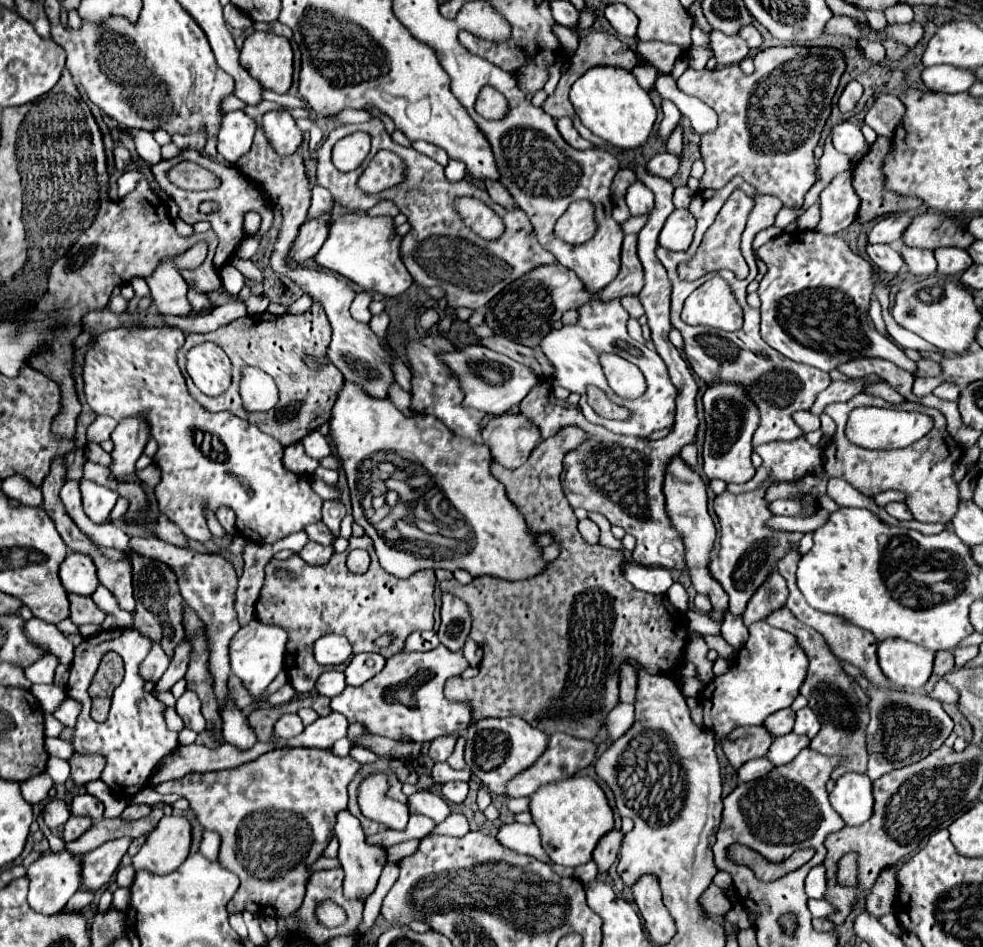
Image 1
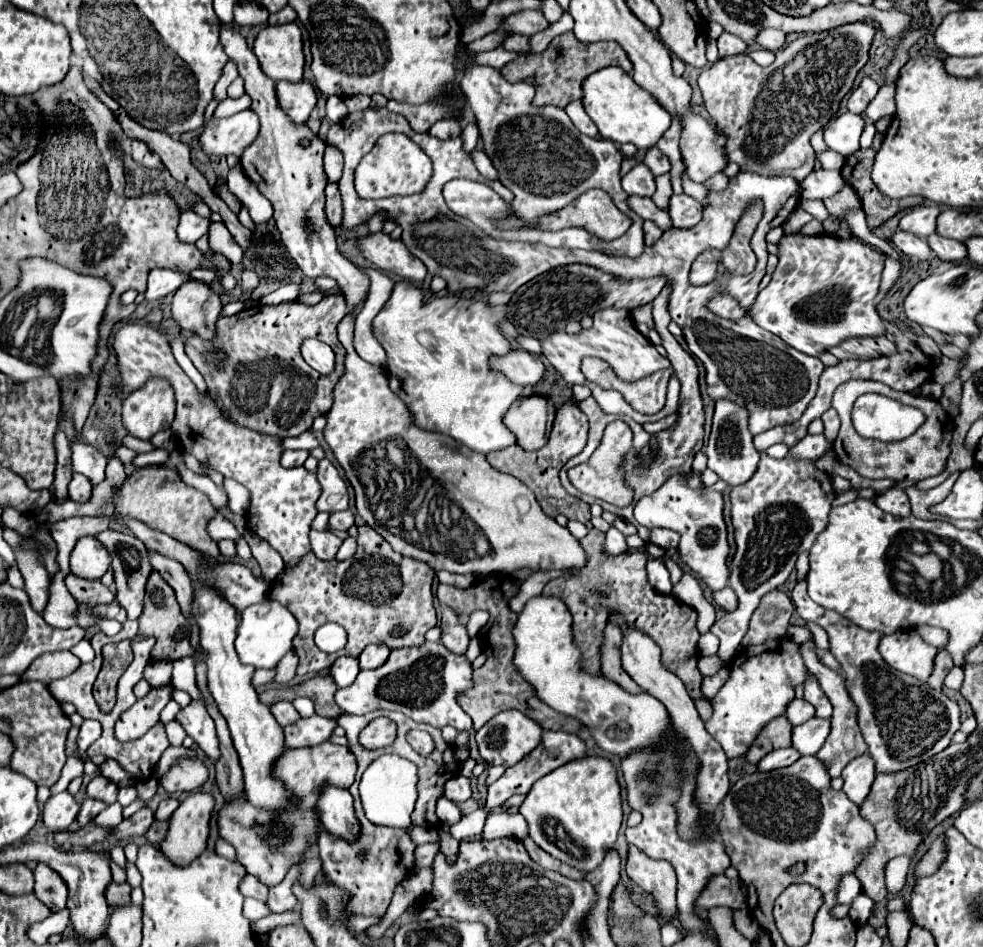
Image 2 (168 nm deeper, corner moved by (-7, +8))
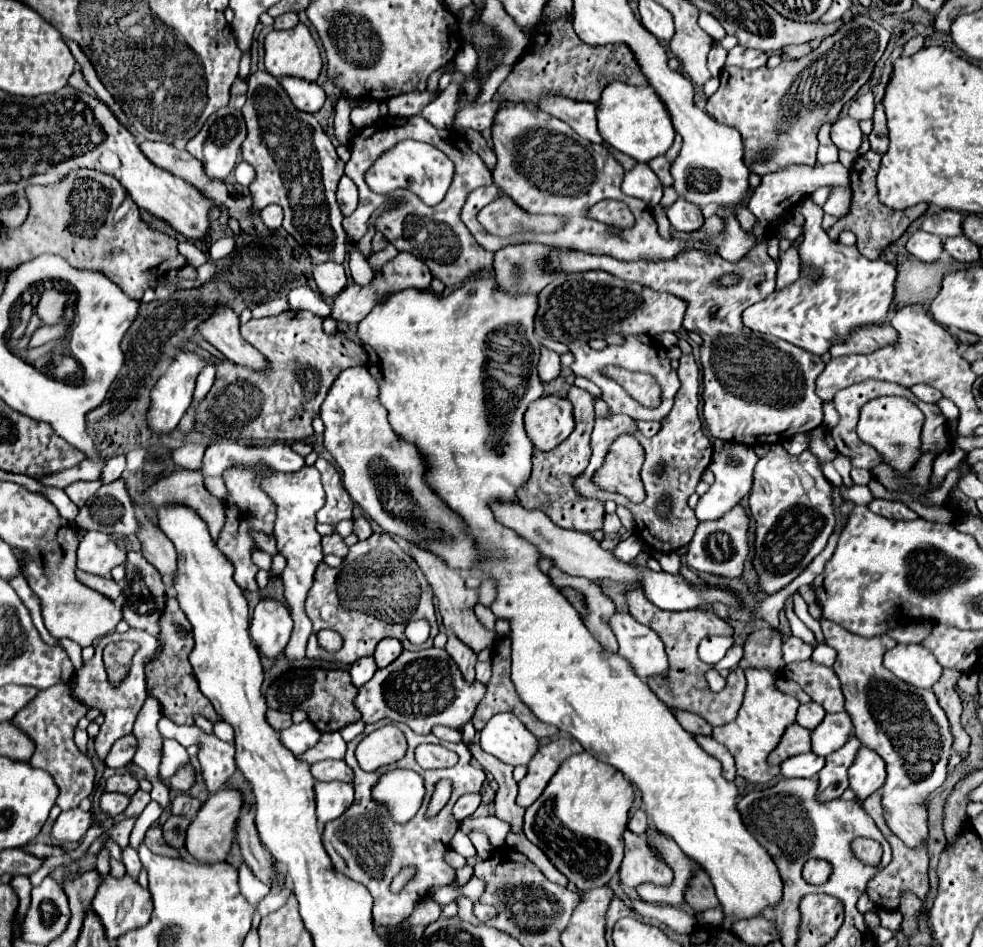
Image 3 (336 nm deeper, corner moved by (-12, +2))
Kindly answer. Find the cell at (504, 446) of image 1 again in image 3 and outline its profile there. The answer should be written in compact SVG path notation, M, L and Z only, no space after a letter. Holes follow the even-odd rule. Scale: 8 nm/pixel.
M554 396L538 398L524 414L524 428L536 450L556 448L574 428L570 402Z

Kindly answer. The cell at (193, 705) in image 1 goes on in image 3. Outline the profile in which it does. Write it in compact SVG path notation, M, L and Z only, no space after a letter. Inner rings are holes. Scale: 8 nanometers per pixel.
M160 718L158 730L164 738L174 738L178 742L192 742L200 748L198 760L202 766L202 776L208 792L220 790L228 778L236 772L234 762L234 746L222 742L214 734L206 734L198 726L178 726L170 718Z

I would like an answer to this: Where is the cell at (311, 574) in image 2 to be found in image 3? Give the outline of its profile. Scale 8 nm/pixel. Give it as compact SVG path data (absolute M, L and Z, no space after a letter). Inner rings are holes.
M384 532L372 534L370 538L350 546L350 552L340 568L330 568L326 562L320 562L306 598L306 614L310 614L314 624L306 650L310 660L352 664L358 658L372 656L376 644L388 636L398 638L406 650L416 650L418 646L410 644L404 636L404 626L412 618L426 618L432 626L430 638L422 644L422 648L430 648L434 636L438 634L432 586L414 558L406 554L390 534ZM320 628L332 628L342 634L344 646L340 652L330 654L318 646L316 632Z

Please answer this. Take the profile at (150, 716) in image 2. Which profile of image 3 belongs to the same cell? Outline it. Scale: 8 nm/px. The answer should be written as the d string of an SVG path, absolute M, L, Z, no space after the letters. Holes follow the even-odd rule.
M130 732L114 742L114 746L106 758L106 766L110 766L110 768L126 766L128 762L132 762L136 750L138 750L138 738Z

